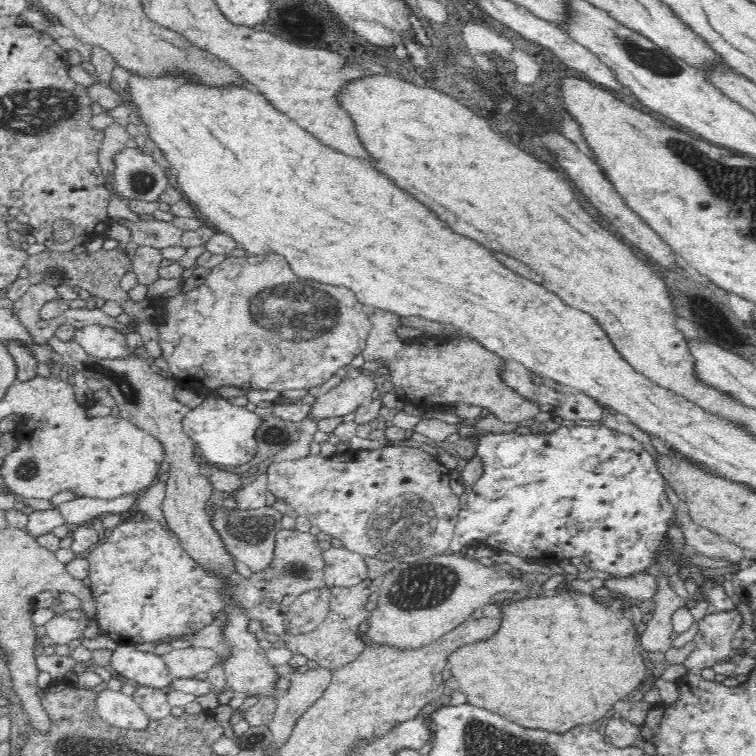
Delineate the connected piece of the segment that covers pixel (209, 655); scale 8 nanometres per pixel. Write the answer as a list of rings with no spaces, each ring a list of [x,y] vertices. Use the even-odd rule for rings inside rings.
[[[197,645],[187,648],[172,648],[164,655],[169,671],[175,676],[196,676],[200,672],[207,672],[214,664],[214,651]]]

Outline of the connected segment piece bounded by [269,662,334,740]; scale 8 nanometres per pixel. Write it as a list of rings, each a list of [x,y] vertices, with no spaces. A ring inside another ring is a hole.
[[[318,662],[309,663],[304,673],[292,668],[275,667],[277,676],[283,676],[290,682],[288,688],[277,695],[277,707],[270,721],[270,730],[276,740],[288,736],[294,720],[312,704],[330,684],[334,666],[322,666]]]

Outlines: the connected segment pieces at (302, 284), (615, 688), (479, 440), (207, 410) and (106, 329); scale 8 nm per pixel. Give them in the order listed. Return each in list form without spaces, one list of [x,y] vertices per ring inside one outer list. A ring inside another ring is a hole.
[[[272,252],[258,255],[247,253],[242,257],[225,256],[196,288],[173,294],[166,304],[164,314],[160,308],[160,316],[166,320],[158,332],[161,334],[163,357],[179,391],[226,386],[281,392],[318,387],[362,353],[371,326],[369,308],[364,308],[356,300],[352,290],[304,280],[290,270],[284,256]],[[236,328],[252,330],[244,330],[238,336]]]
[[[571,589],[548,592],[539,597],[537,595],[528,597],[528,593],[526,597],[526,593],[521,593],[512,599],[506,599],[501,605],[496,613],[500,612],[500,616],[498,616],[500,624],[496,624],[496,628],[492,628],[496,632],[490,632],[489,634],[492,634],[492,636],[488,636],[488,638],[482,638],[482,640],[478,638],[478,640],[469,641],[470,644],[458,644],[456,648],[452,648],[452,652],[448,654],[448,658],[445,661],[450,668],[451,678],[458,682],[458,686],[456,684],[453,685],[456,689],[467,694],[467,702],[470,702],[472,705],[491,709],[492,712],[506,717],[508,720],[516,721],[516,724],[527,725],[530,728],[554,729],[556,732],[562,732],[562,730],[568,728],[568,724],[588,724],[588,722],[593,723],[594,720],[602,718],[608,712],[608,708],[610,708],[610,704],[614,700],[620,700],[630,690],[634,691],[647,676],[643,660],[645,655],[636,645],[637,631],[635,626],[631,617],[618,604],[598,598],[594,594],[581,593]]]
[[[477,418],[460,420],[456,424],[456,434],[462,440],[470,440],[474,444],[474,458],[477,464],[481,465],[480,476],[476,479],[476,484],[472,486],[472,490],[468,492],[466,504],[461,505],[457,521],[453,527],[452,536],[449,538],[449,550],[456,553],[461,547],[467,546],[470,540],[475,543],[486,542],[490,546],[498,546],[502,550],[508,550],[514,554],[538,559],[542,556],[548,558],[564,558],[570,559],[571,557],[581,557],[586,565],[593,567],[597,570],[610,572],[614,575],[627,576],[635,571],[640,571],[650,566],[650,552],[654,550],[654,546],[658,544],[660,534],[664,534],[667,530],[667,525],[670,520],[673,520],[672,505],[666,499],[664,493],[663,475],[658,470],[656,460],[642,447],[642,444],[630,437],[628,434],[614,431],[607,428],[605,425],[597,426],[581,426],[574,425],[572,427],[563,427],[551,433],[529,433],[520,434],[516,430],[508,430],[508,432],[494,432],[486,428],[479,428]]]
[[[206,397],[194,408],[186,410],[180,418],[180,429],[194,441],[194,444],[205,462],[236,467],[248,463],[255,454],[254,426],[258,424],[258,415],[247,407],[237,406],[234,402],[221,397]]]
[[[86,324],[74,332],[75,340],[83,350],[104,360],[128,360],[133,350],[127,345],[126,336],[116,326]]]

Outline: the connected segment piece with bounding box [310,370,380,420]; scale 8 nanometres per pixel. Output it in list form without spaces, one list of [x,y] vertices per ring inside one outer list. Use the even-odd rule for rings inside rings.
[[[363,370],[356,378],[345,377],[337,386],[316,398],[310,416],[317,420],[324,416],[344,416],[353,412],[362,402],[378,393],[379,383],[378,379]]]

